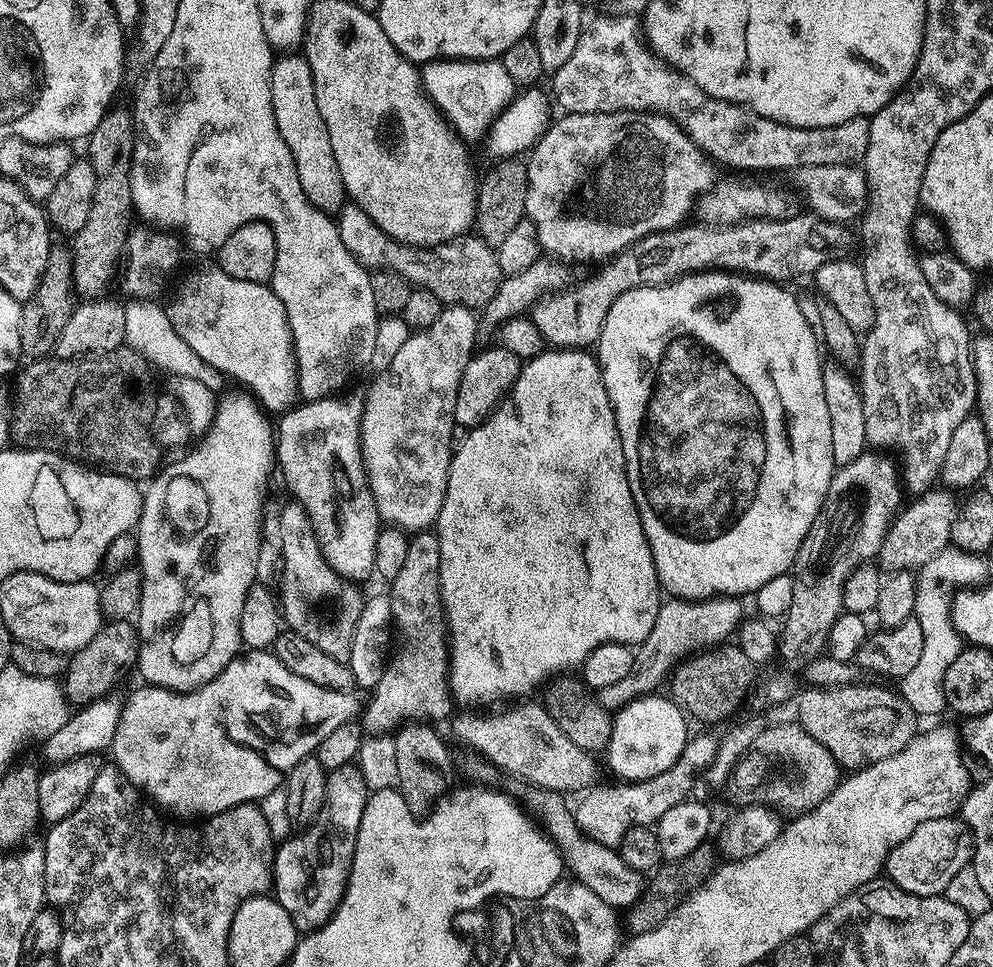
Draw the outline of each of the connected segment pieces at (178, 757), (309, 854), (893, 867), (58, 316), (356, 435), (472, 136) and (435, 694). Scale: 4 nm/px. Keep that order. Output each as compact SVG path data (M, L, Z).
M268 650L245 651L237 656L235 660L231 660L226 666L226 670L222 670L222 674L218 674L210 682L201 684L187 692L177 692L163 686L140 687L144 688L130 693L128 701L126 699L123 701L120 717L118 718L118 730L114 734L110 756L116 759L115 767L119 771L126 773L129 780L140 789L141 793L151 797L161 809L169 808L169 810L164 810L167 810L176 818L207 818L217 816L219 812L225 812L239 804L262 801L264 796L283 785L286 774L294 766L298 766L298 762L302 762L302 758L315 753L316 747L322 742L322 738L327 738L332 731L338 730L338 726L353 723L362 712L362 700L360 704L355 691L339 692L338 690L330 690L329 688L318 686L314 682L310 682L306 678L291 672L276 655Z
M354 762L346 766L338 766L334 772L328 773L328 796L320 811L320 818L311 826L303 829L304 836L292 834L278 848L278 859L274 869L274 896L294 918L305 920L309 929L315 930L328 921L329 916L336 913L336 905L344 897L348 875L352 872L352 849L358 838L358 826L362 814L366 810L370 790L366 786L366 778L362 778L360 767Z
M953 814L922 822L888 856L886 865L887 879L907 892L919 896L938 896L947 889L950 878L958 870L969 867L972 859L974 841L972 829L959 815Z
M54 246L46 258L46 270L38 282L38 290L23 301L20 310L20 351L28 358L44 358L55 349L58 334L66 326L74 307L74 289L72 286L72 254L67 247Z
M333 394L330 396L325 396L323 400L309 400L307 402L300 402L297 403L295 407L289 409L287 412L283 413L279 417L280 420L280 428L278 424L278 431L275 433L274 436L274 447L276 449L276 458L275 463L278 465L278 472L284 475L284 484L286 487L292 491L292 496L294 499L297 500L298 503L301 504L302 507L308 511L308 516L306 515L307 523L310 525L310 532L311 535L316 537L316 545L320 547L320 553L326 558L326 562L329 564L332 569L339 574L339 576L343 580L347 580L349 582L361 582L360 580L364 580L367 576L371 577L373 575L372 567L374 566L374 542L378 542L378 534L380 533L380 529L382 527L382 521L380 519L380 515L378 514L378 510L374 506L374 498L372 497L372 491L370 490L370 486L368 485L368 476L364 472L364 459L362 458L362 450L360 449L360 419L362 418L362 414L364 413L364 401L358 395L356 396L348 396L345 400L339 400L341 397L339 395Z
M437 58L429 60L422 68L422 86L437 105L447 113L456 131L468 142L480 140L483 136L487 137L496 120L512 105L512 101L518 95L518 85L514 82L514 78L510 78L510 74L506 74L506 66L503 59L500 58L491 60Z
M425 530L417 532L409 539L406 546L406 559L402 565L402 571L399 572L398 578L390 581L390 588L392 592L387 593L389 604L392 607L392 622L394 625L395 635L400 635L400 645L395 645L394 651L391 653L390 659L385 666L385 672L382 674L381 681L378 682L375 688L371 689L370 696L372 701L367 701L366 707L362 712L362 727L368 736L383 736L385 734L392 734L397 731L401 726L409 722L437 722L443 716L451 717L453 715L452 708L454 709L454 701L451 691L448 687L448 657L450 655L450 641L447 637L448 634L448 621L444 619L444 603L440 597L440 543L436 537L435 531Z

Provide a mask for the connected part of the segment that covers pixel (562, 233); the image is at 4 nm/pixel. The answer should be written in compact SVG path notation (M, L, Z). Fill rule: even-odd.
M569 112L561 115L561 120L553 119L544 130L544 135L532 145L530 155L526 163L529 176L529 190L526 194L527 219L534 222L538 230L540 247L545 253L569 252L572 256L604 256L611 258L624 248L629 248L634 242L642 237L649 236L655 232L665 232L671 228L679 228L681 224L689 219L688 211L693 211L698 197L706 192L714 182L712 168L714 164L709 157L700 151L692 139L679 128L674 121L656 112L587 112L578 114Z

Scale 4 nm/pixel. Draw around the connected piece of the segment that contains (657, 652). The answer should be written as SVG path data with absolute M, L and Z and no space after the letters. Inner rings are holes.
M714 596L711 600L677 600L668 598L660 605L658 618L654 618L654 630L636 648L634 670L626 678L599 689L598 704L609 710L625 708L630 702L653 695L665 687L676 667L688 657L707 652L723 645L728 635L737 631L746 619L743 599L734 596Z

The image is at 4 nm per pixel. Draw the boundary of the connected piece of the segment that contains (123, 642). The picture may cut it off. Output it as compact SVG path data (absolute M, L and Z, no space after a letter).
M114 620L105 623L86 642L86 646L71 653L68 670L62 677L65 695L73 705L83 706L109 695L108 692L128 671L137 667L140 659L140 638L138 628L132 620Z

